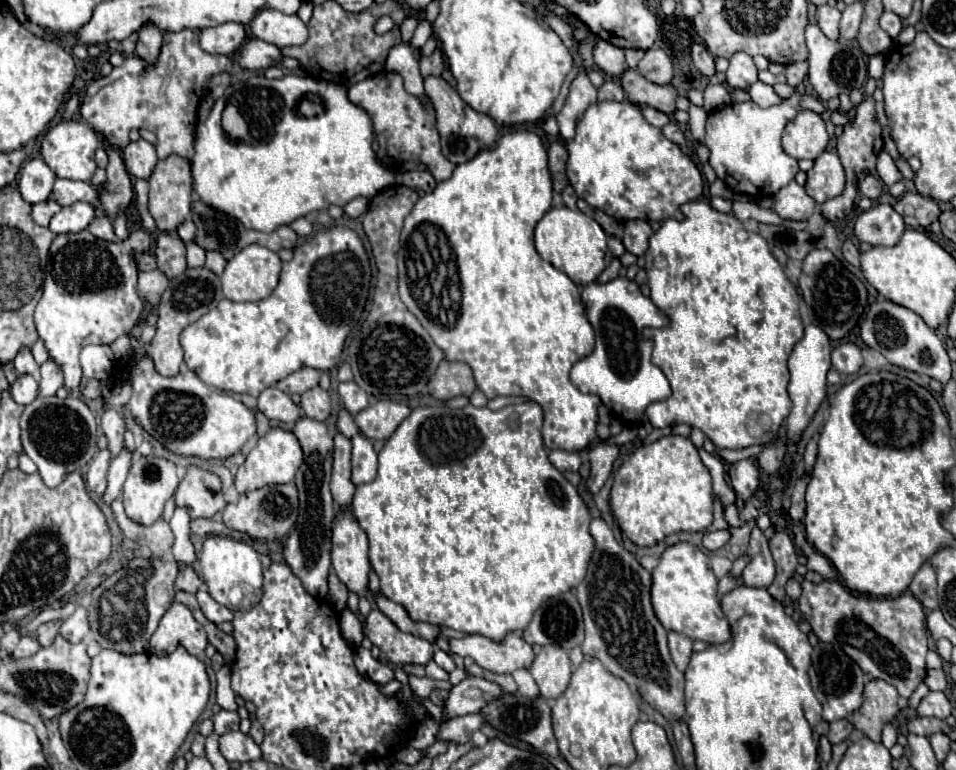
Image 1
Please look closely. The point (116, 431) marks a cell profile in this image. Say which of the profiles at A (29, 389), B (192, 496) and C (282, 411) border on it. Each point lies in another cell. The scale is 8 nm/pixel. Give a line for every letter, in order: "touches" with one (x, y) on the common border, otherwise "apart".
A: apart
B: apart
C: apart

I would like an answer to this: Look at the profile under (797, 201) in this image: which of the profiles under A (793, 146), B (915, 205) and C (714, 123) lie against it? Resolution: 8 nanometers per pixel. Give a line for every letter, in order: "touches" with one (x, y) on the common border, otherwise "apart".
A: apart
B: apart
C: touches (783, 187)

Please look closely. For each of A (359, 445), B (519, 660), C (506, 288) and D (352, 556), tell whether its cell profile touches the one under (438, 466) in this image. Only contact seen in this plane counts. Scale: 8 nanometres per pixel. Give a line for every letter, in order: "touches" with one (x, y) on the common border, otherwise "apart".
A: touches (376, 473)
B: touches (494, 639)
C: touches (542, 423)
D: touches (365, 535)

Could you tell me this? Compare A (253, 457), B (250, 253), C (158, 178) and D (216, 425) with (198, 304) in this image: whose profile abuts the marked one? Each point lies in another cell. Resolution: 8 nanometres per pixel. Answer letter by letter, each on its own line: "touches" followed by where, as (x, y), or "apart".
A: apart
B: touches (221, 287)
C: apart
D: touches (158, 371)

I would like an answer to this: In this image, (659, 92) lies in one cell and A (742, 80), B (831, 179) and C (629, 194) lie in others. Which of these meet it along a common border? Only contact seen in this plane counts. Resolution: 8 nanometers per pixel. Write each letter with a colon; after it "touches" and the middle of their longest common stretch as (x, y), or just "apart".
A: apart
B: apart
C: touches (631, 102)

